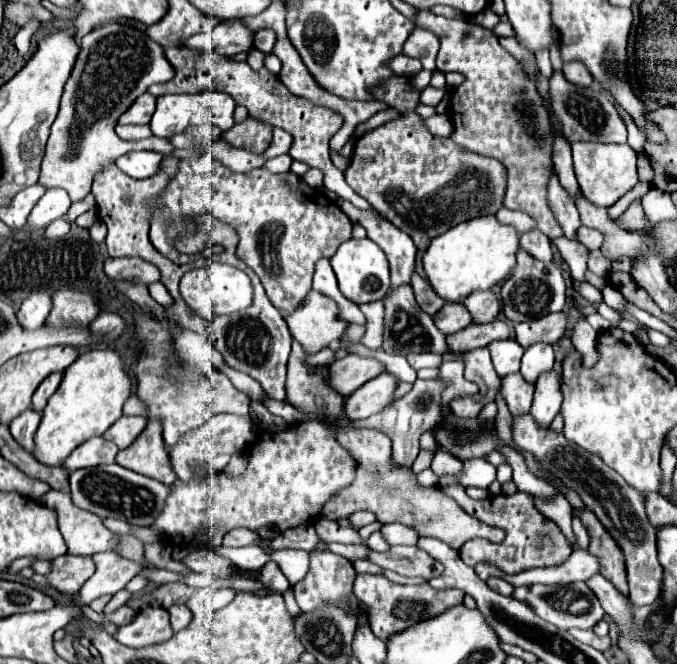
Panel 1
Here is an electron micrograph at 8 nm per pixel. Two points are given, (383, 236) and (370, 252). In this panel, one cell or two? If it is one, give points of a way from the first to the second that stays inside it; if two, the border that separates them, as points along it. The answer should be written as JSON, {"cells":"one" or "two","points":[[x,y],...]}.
{"cells":"two","points":[[367,238],[374,241],[386,254],[390,264],[390,291]]}

